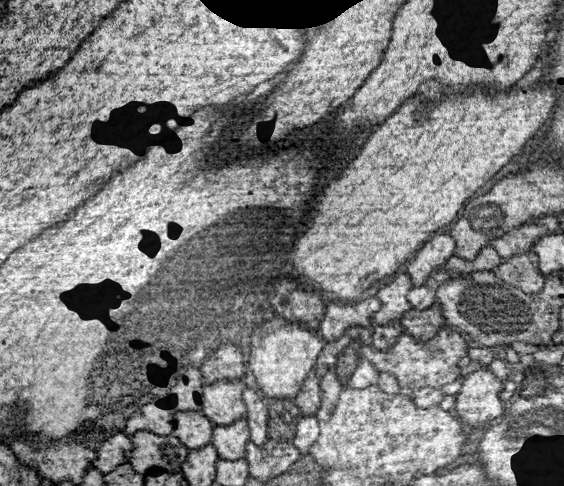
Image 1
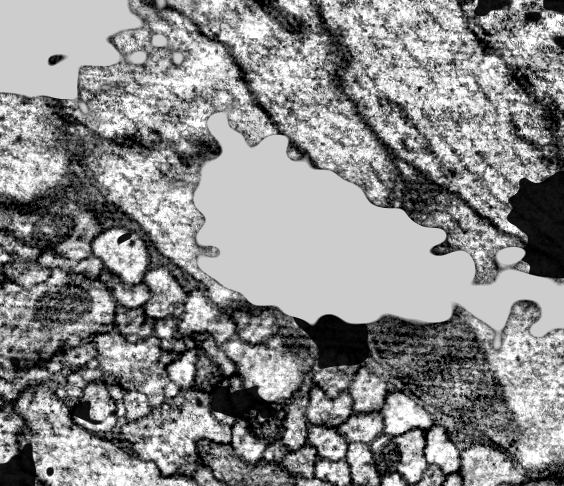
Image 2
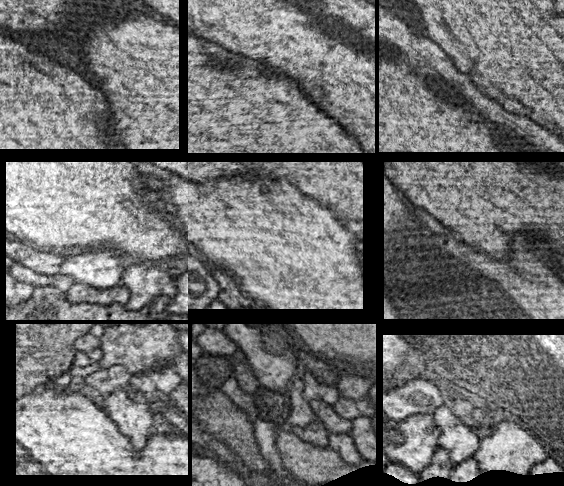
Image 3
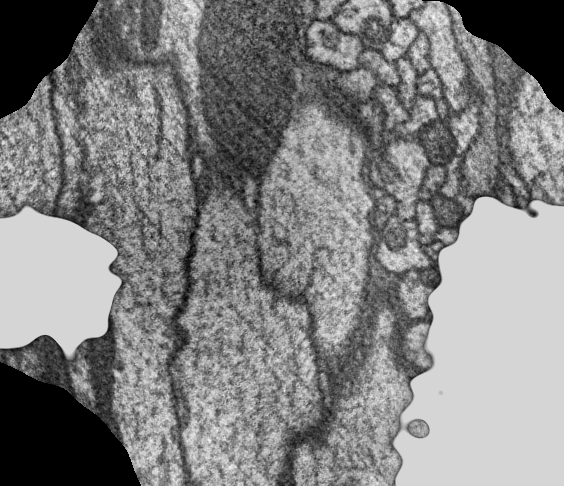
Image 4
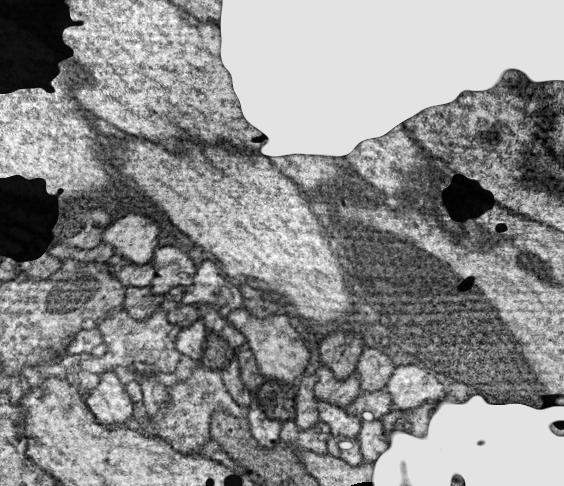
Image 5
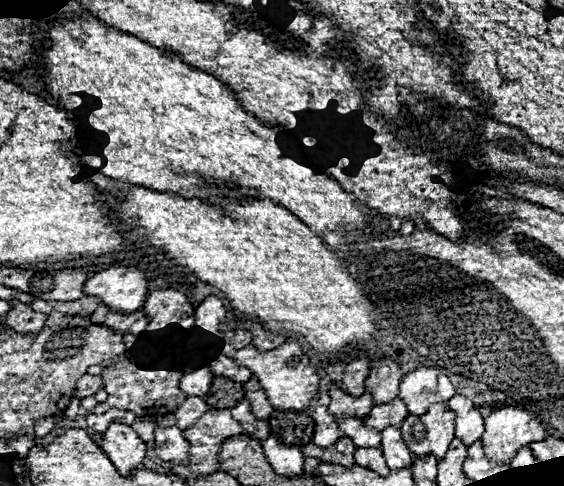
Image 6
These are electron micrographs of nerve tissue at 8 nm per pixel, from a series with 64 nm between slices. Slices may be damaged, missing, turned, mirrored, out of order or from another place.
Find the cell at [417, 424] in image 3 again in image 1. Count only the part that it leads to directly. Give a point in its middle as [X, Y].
[163, 453]

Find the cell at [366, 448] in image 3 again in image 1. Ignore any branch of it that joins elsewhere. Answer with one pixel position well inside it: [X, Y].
[199, 467]

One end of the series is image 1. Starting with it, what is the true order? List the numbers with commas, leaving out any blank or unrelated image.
1, 2, 5, 6, 4, 3

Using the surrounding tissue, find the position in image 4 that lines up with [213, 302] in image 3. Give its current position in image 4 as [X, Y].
[400, 219]

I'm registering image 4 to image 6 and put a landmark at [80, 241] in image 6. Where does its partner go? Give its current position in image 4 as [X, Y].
[395, 405]

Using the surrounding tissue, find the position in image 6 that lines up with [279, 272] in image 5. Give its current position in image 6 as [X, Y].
[283, 300]

